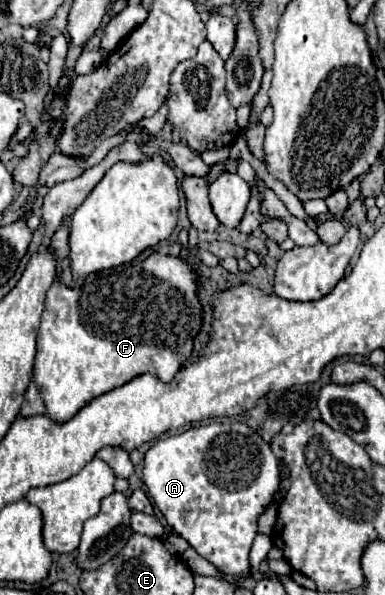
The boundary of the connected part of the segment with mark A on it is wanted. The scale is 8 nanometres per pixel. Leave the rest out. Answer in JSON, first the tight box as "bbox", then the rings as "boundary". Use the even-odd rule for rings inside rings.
{"bbox":[143,422,279,578],"boundary":[[[211,422],[207,426],[193,426],[175,436],[159,438],[145,454],[143,482],[155,506],[167,524],[183,536],[203,558],[215,564],[225,576],[267,578],[265,572],[251,572],[249,550],[257,536],[257,518],[265,510],[265,502],[279,490],[279,460],[271,446],[243,422]]]}

